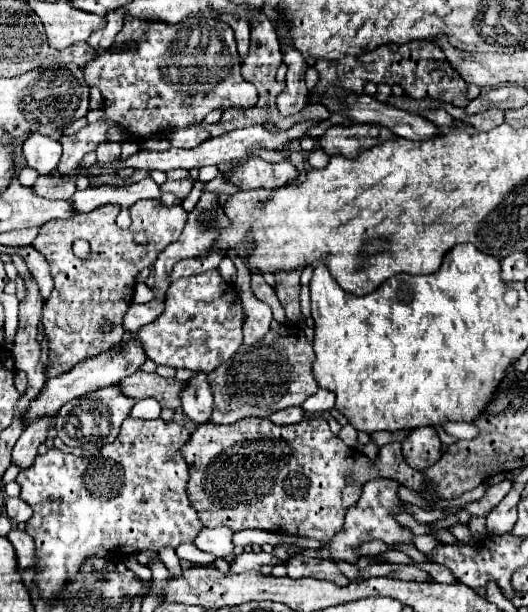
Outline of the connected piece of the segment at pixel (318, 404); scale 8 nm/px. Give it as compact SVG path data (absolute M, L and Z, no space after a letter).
M319 389L315 395L311 395L311 399L307 399L301 409L305 413L321 413L321 411L331 411L335 405L335 393Z

